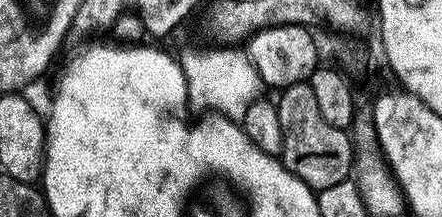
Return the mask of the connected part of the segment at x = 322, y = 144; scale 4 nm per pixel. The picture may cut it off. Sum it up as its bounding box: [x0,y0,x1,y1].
[277,82,353,193]

